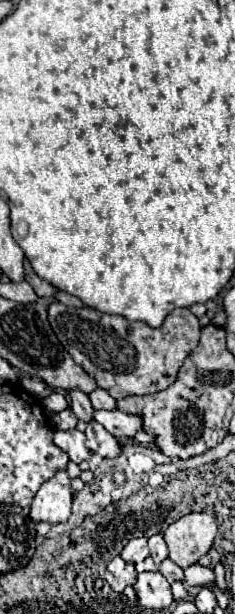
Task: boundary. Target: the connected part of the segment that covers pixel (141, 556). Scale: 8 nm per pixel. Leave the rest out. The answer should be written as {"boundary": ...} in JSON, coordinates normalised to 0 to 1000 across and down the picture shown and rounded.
{"boundary":[[[617,875],[549,881],[532,888],[532,894],[515,897],[515,907],[549,917],[600,917],[600,914],[617,914],[626,904],[634,904],[634,897],[626,897],[626,878]]]}

